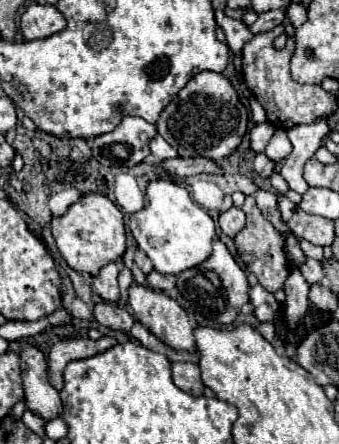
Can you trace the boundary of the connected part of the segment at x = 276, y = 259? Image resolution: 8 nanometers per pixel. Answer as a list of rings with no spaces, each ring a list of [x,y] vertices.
[[[246,196],[246,202],[242,206],[244,214],[246,214],[246,226],[236,234],[234,244],[238,250],[240,260],[244,262],[246,270],[256,274],[258,282],[268,290],[268,292],[276,292],[284,288],[286,278],[290,276],[290,266],[288,266],[288,258],[284,252],[284,238],[282,234],[262,216],[262,212],[256,206],[254,196]]]

